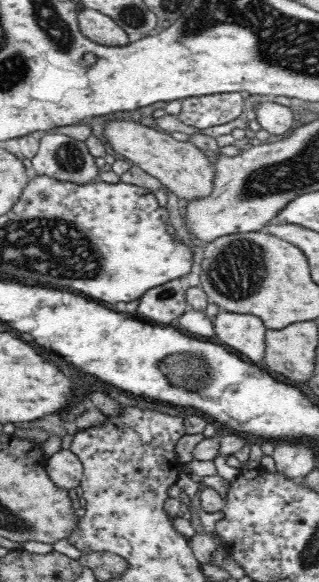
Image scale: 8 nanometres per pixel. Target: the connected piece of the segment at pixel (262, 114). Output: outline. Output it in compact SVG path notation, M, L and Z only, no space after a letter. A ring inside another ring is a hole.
M260 96L255 112L258 123L272 135L284 135L294 127L294 108L274 102L272 98Z

